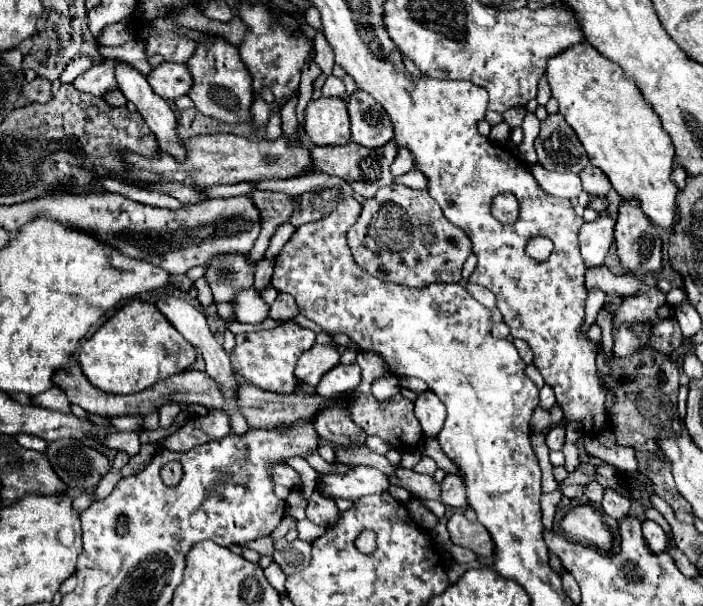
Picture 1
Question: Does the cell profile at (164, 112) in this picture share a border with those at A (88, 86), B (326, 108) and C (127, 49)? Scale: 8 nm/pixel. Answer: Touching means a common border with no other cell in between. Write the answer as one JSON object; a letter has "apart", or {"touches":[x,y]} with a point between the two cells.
{"A":{"touches":[113,76]},"B":"apart","C":{"touches":[131,65]}}

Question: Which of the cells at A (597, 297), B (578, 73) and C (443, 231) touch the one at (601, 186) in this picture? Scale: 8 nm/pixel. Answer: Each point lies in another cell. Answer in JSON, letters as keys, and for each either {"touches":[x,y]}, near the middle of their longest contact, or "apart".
{"A":"apart","B":{"touches":[603,173]},"C":"apart"}

